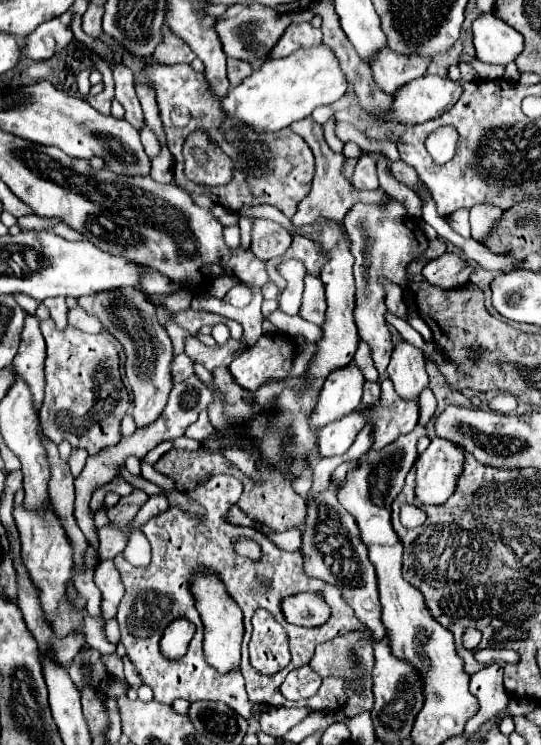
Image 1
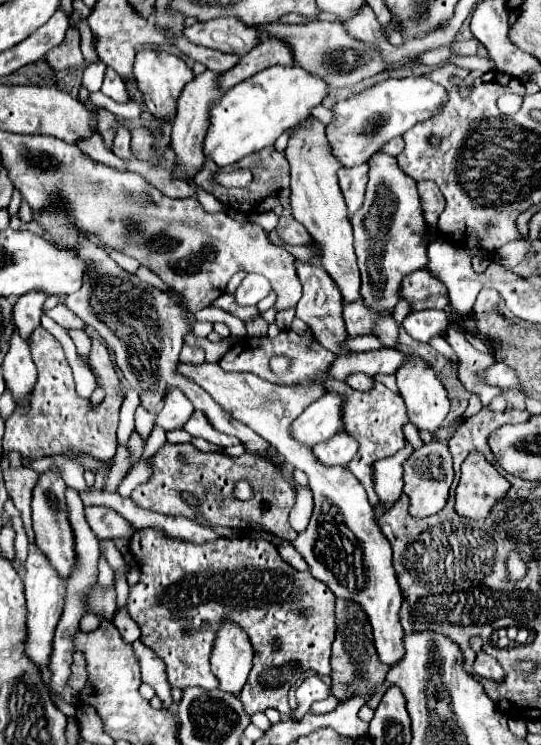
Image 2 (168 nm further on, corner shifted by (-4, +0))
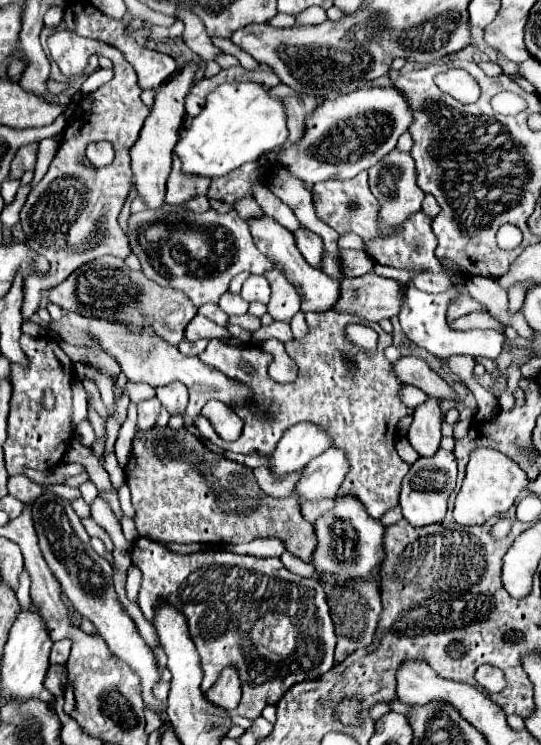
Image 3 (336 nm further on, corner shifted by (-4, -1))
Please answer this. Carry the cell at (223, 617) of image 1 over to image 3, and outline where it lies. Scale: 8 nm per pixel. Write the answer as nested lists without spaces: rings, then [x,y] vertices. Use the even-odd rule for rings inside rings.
[[[223,670],[219,682],[215,682],[215,686],[211,686],[205,692],[205,698],[213,706],[231,714],[239,706],[239,700],[241,700],[241,682],[235,670]]]

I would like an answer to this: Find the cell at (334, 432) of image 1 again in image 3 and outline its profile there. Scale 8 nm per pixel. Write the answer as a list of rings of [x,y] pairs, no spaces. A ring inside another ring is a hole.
[[[329,448],[307,464],[301,478],[295,484],[295,490],[307,502],[315,502],[321,498],[333,500],[345,474],[347,474],[345,454],[341,450]]]

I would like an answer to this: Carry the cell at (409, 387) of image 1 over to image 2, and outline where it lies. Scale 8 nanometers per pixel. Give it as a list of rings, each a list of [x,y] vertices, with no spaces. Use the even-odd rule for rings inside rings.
[[[409,353],[405,357],[405,363],[397,369],[397,387],[399,387],[399,395],[403,397],[403,401],[407,405],[409,421],[413,425],[417,425],[417,429],[427,429],[431,433],[435,429],[439,429],[439,425],[443,423],[443,419],[449,411],[449,399],[447,399],[445,387],[441,385],[435,371],[429,367],[429,363],[423,357],[419,357],[415,353]]]

